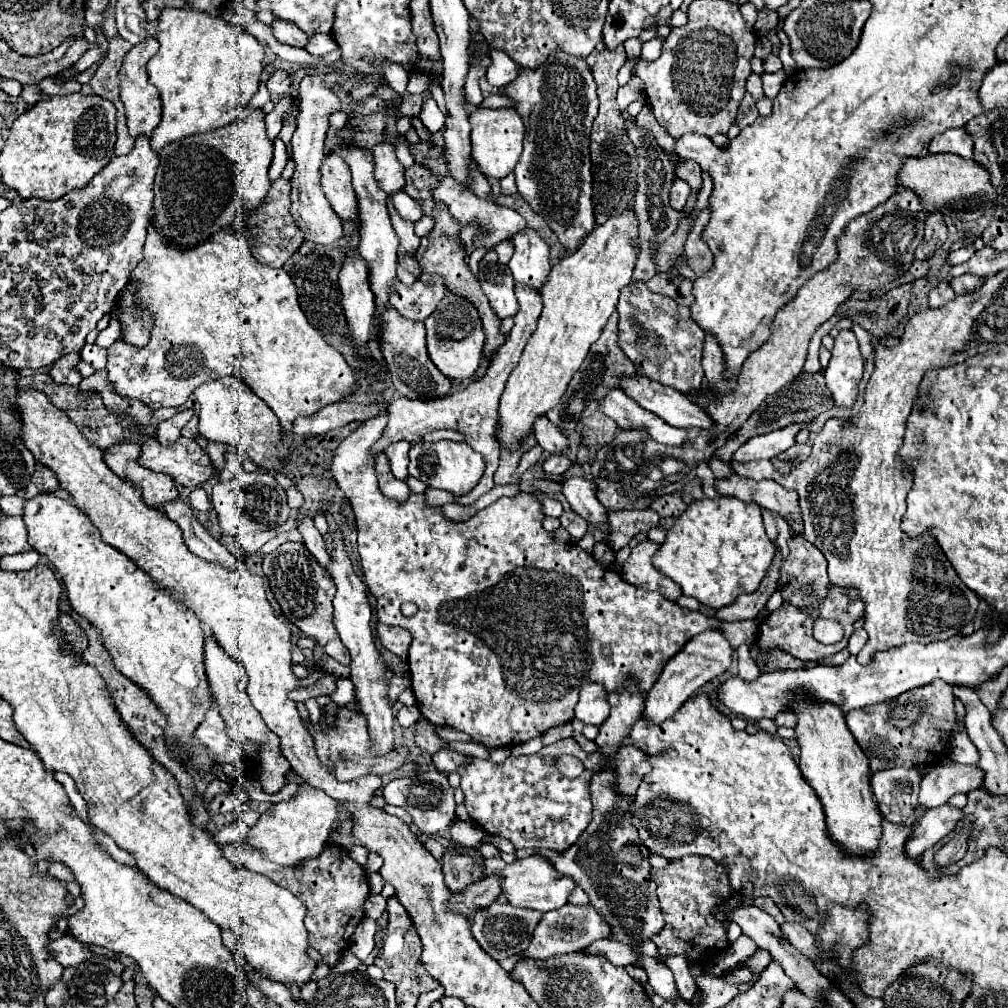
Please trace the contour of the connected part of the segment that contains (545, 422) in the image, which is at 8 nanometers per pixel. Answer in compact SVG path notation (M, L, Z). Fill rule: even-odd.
M538 416L536 424L534 424L534 436L538 440L538 444L552 454L564 452L568 448L568 440L560 434L560 430L546 418L546 416Z

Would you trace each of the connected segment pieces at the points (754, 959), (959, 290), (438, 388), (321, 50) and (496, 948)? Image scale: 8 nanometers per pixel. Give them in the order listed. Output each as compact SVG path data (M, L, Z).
M756 950L750 958L738 962L738 966L742 966L742 968L752 968L752 984L754 984L754 982L758 980L760 972L764 972L764 968L770 964L770 960L772 960L772 956L768 956L768 952Z
M964 274L964 276L954 278L950 286L960 296L960 294L968 294L968 292L978 292L982 284L984 284L984 278L974 276L974 274Z
M388 306L384 312L384 324L380 324L380 350L388 364L388 372L400 396L410 400L432 400L446 396L452 390L452 382L438 372L426 352L426 328L422 322L410 322Z
M316 34L316 36L310 36L308 44L304 46L304 50L312 56L326 56L328 52L336 50L336 42L332 40L330 34Z
M490 904L488 908L484 910L478 910L472 914L474 916L474 924L472 924L472 936L474 940L480 944L480 948L492 956L494 960L504 960L508 956L514 956L514 954L520 954L528 948L530 940L532 940L532 932L534 928L538 926L540 918L542 918L542 912L536 912L536 910L522 910L522 908L514 908L510 904Z

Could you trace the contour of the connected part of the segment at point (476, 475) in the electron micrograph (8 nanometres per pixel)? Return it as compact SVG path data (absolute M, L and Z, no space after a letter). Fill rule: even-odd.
M440 440L440 442L418 442L410 448L410 476L426 482L430 488L446 490L454 496L468 494L482 478L484 474L484 456L474 452L466 442L452 442L452 440Z

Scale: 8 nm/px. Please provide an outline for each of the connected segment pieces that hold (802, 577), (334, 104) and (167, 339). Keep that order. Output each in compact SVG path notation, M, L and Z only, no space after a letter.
M792 536L788 540L788 550L790 550L790 554L788 554L786 562L782 564L778 586L782 590L784 600L796 604L798 608L812 610L812 608L816 608L820 598L824 598L828 594L828 586L830 586L824 554L814 544L810 544L804 536Z
M306 74L300 80L298 86L298 128L292 136L292 150L294 150L294 162L296 162L296 172L294 178L290 180L292 184L292 216L300 230L304 232L306 240L318 242L318 244L334 244L342 238L342 220L336 216L332 210L330 202L326 200L322 186L320 186L320 164L324 158L324 138L326 130L330 126L328 118L334 112L342 110L342 104L338 96L326 86L326 80L322 74Z
M150 224L148 228L148 240L146 240L146 246L144 246L144 260L136 266L136 270L132 272L130 276L130 282L140 282L142 288L136 292L136 298L138 298L138 310L150 310L154 314L154 330L152 330L152 338L148 342L146 348L134 348L130 344L126 344L122 338L116 340L110 348L108 348L108 366L106 366L106 372L108 372L108 382L112 386L112 390L128 400L138 400L146 406L150 406L152 410L158 410L158 408L180 408L192 394L194 390L208 382L208 380L220 380L224 376L236 376L242 380L242 384L246 384L246 388L250 388L258 398L262 398L270 408L272 412L278 416L282 428L284 428L284 434L290 442L290 448L298 450L306 436L294 436L292 434L292 424L298 416L310 416L314 412L318 412L320 408L324 408L326 404L334 404L334 402L342 402L344 398L350 398L354 394L354 386L356 386L356 378L354 378L354 372L352 368L348 366L348 362L342 358L342 354L332 348L330 344L326 344L326 340L322 338L322 334L308 322L308 318L304 316L304 312L300 310L300 304L298 304L298 292L296 292L296 286L294 282L290 280L290 276L280 268L270 268L266 264L260 264L252 254L250 254L250 248L246 244L246 240L240 236L240 234L232 234L228 230L224 232L218 232L214 234L208 242L192 248L192 250L176 250L172 248L170 244L166 244L160 234L156 232L156 228Z

